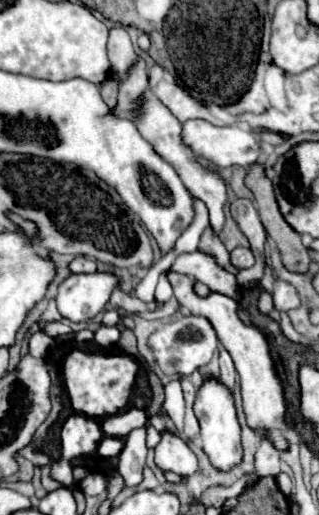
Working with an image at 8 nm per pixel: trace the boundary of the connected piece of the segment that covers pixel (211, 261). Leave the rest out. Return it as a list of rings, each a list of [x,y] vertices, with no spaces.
[[[193,251],[193,253],[183,253],[175,259],[169,271],[175,273],[185,273],[187,277],[193,277],[197,281],[203,281],[211,291],[233,297],[239,301],[239,285],[233,273],[229,273],[225,267],[217,263],[217,259],[205,251]]]

